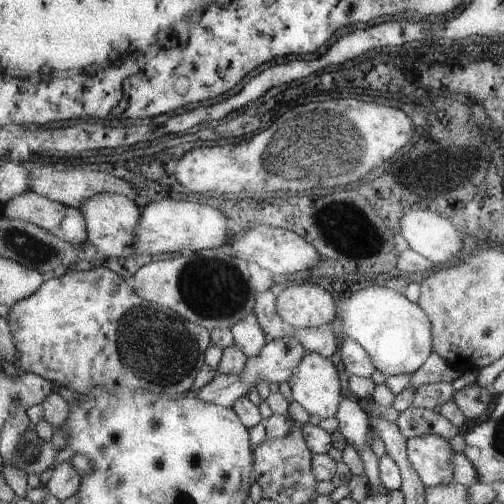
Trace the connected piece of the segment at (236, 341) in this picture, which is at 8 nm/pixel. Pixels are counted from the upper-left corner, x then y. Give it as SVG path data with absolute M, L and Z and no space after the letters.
M253 313L239 320L229 330L233 337L233 344L247 358L253 358L265 344L264 332Z

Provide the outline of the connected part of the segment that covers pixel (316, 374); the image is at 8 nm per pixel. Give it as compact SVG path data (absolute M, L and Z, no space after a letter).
M306 353L286 381L292 400L307 414L316 414L321 419L335 416L342 396L337 369L330 358Z

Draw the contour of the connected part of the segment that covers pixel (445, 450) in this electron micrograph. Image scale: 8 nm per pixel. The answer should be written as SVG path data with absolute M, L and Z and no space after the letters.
M419 436L406 439L406 457L424 486L447 484L451 474L453 450L440 436Z

